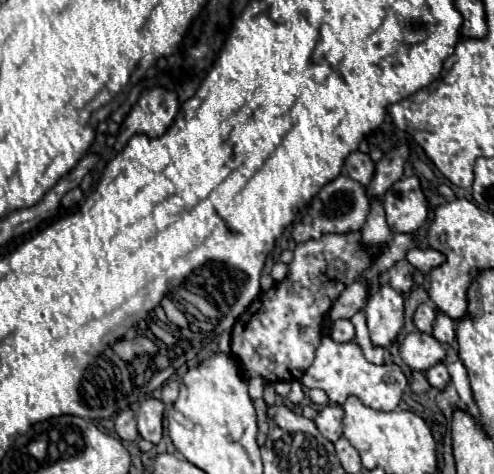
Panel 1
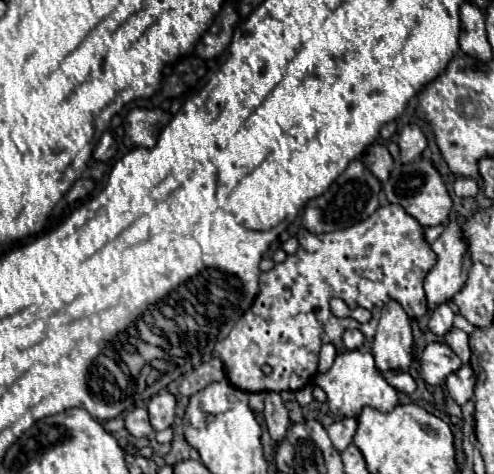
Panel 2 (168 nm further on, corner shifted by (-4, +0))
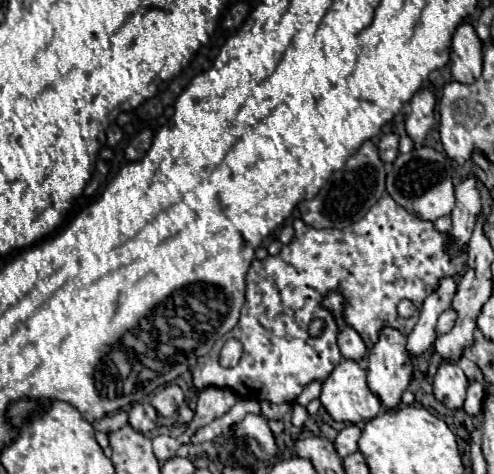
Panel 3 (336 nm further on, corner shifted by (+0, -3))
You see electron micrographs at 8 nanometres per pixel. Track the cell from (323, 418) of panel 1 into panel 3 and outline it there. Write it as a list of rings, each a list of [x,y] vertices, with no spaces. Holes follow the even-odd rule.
[[[346,425],[338,437],[336,437],[336,451],[340,457],[348,457],[358,451],[358,439],[360,439],[360,427],[358,425]]]

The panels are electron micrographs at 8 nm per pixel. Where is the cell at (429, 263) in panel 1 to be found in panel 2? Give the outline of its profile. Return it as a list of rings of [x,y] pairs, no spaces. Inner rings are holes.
[[[450,222],[440,238],[432,244],[432,250],[438,260],[428,274],[428,280],[424,280],[424,292],[428,306],[436,308],[438,304],[452,300],[452,296],[464,286],[470,270],[470,258],[466,254],[460,224]]]

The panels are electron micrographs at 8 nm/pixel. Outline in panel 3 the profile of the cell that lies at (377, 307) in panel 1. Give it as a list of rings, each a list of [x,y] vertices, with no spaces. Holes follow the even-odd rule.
[[[382,329],[378,343],[368,353],[368,389],[380,399],[386,409],[396,409],[400,405],[402,393],[408,389],[412,377],[412,359],[406,351],[406,337],[396,329]]]

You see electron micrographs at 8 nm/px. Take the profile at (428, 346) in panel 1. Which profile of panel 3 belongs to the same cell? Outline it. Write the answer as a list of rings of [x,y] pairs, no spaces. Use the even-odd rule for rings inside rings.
[[[446,363],[438,367],[434,379],[434,395],[448,409],[460,409],[464,405],[464,391],[468,389],[468,379],[456,363]]]

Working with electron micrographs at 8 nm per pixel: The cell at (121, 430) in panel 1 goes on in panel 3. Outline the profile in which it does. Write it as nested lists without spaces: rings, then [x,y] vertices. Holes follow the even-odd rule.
[[[136,403],[132,409],[130,409],[130,417],[128,417],[128,423],[140,431],[140,433],[148,433],[156,427],[156,421],[158,421],[158,413],[156,409],[150,405],[150,403]]]

